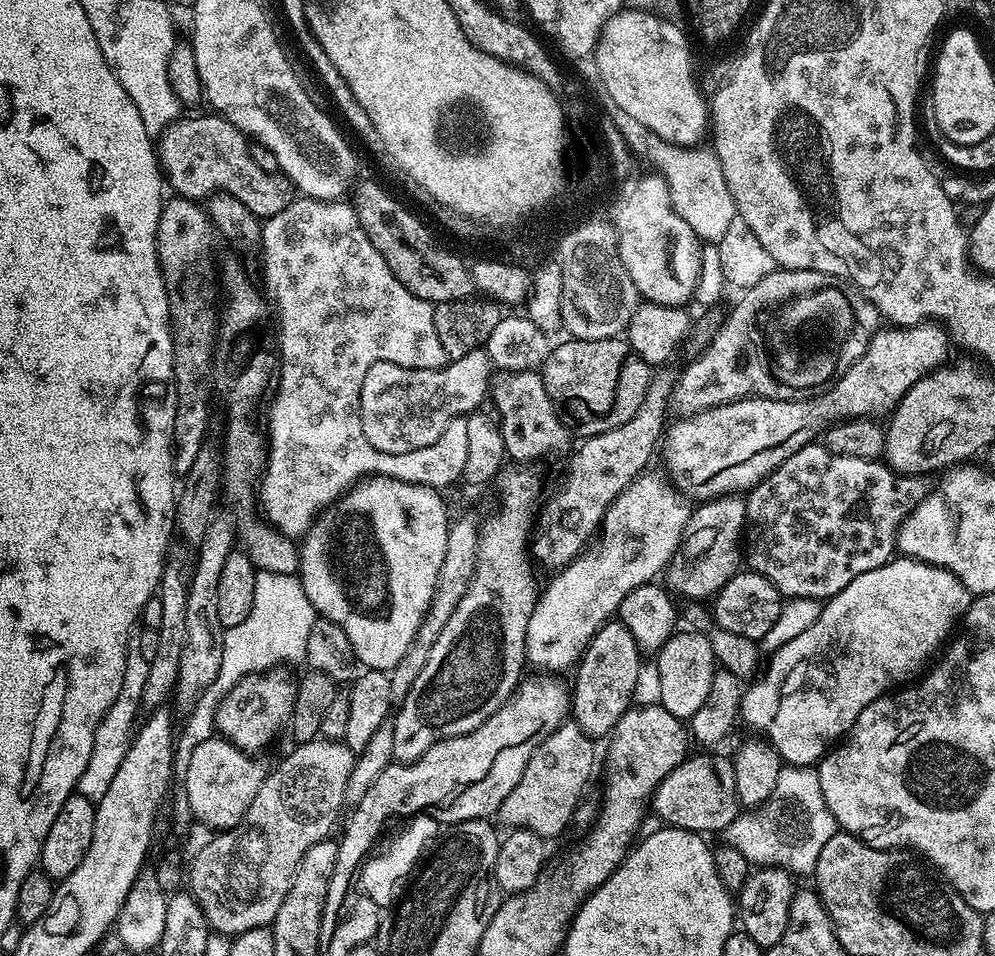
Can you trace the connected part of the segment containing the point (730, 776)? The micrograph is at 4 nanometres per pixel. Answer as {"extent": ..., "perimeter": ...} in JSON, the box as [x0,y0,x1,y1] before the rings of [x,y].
{"extent":[650,755,742,834],"perimeter":[[[689,755],[656,788],[650,802],[653,813],[661,816],[665,825],[685,828],[691,832],[709,834],[723,833],[742,811],[742,805],[734,784],[734,770],[731,759],[724,756]]]}

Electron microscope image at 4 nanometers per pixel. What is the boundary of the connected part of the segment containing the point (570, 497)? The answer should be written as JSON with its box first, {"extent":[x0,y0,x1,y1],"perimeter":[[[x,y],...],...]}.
{"extent":[534,366,677,566],"perimeter":[[[660,366],[653,371],[652,381],[646,390],[646,398],[642,398],[642,406],[634,410],[634,418],[630,422],[622,422],[614,430],[606,430],[597,436],[590,436],[579,441],[580,449],[572,456],[568,464],[568,477],[564,485],[557,490],[548,505],[543,505],[538,518],[538,532],[534,540],[534,552],[542,556],[546,564],[563,566],[571,564],[577,556],[585,551],[588,539],[597,535],[603,525],[604,515],[609,506],[616,501],[618,494],[633,484],[637,476],[652,460],[652,451],[657,451],[662,437],[666,432],[664,419],[670,412],[672,391],[676,386],[677,373],[671,372],[671,367]]]}

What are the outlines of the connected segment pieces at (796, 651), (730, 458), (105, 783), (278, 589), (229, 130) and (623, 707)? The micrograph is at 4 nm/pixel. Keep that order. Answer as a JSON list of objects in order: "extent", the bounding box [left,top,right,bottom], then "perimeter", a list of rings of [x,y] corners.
[{"extent":[740,558,973,765],"perimeter":[[[893,558],[880,568],[858,574],[846,590],[826,601],[818,614],[818,622],[810,630],[771,653],[769,660],[772,661],[769,664],[767,661],[759,679],[745,687],[740,703],[743,723],[767,737],[785,765],[815,765],[851,730],[858,714],[870,702],[897,686],[907,685],[937,655],[936,647],[953,635],[952,624],[961,623],[973,599],[973,593],[950,570],[923,564],[921,560]]]},{"extent":[662,322,950,502],"perimeter":[[[936,322],[913,324],[911,328],[888,326],[883,330],[873,331],[871,336],[872,341],[869,342],[868,349],[845,370],[844,377],[842,372],[831,387],[811,398],[767,400],[761,396],[753,396],[747,400],[732,400],[728,404],[708,408],[705,412],[693,412],[680,418],[673,428],[671,425],[667,429],[662,440],[664,468],[668,471],[666,476],[672,488],[681,497],[689,501],[696,500],[695,502],[747,493],[755,484],[762,482],[774,470],[778,470],[778,466],[782,466],[782,462],[786,462],[790,454],[798,454],[798,450],[813,443],[827,425],[845,420],[880,418],[880,415],[883,417],[891,413],[906,394],[906,390],[914,386],[914,382],[918,382],[947,361],[944,359],[948,356],[948,348],[950,349],[947,331]]]},{"extent":[76,630,148,802],"perimeter":[[[133,630],[128,634],[128,657],[126,658],[126,674],[122,674],[122,690],[118,690],[118,698],[114,698],[114,706],[106,710],[102,722],[98,722],[98,730],[94,730],[94,750],[90,750],[90,762],[86,762],[86,770],[82,770],[82,778],[78,778],[76,792],[87,800],[99,802],[102,794],[110,790],[110,782],[114,782],[114,774],[118,774],[118,766],[122,766],[122,758],[126,758],[126,750],[132,745],[134,729],[137,727],[136,715],[142,712],[142,690],[146,686],[146,670],[148,660],[142,658],[142,638],[140,632]]]},{"extent":[174,571,318,762],"perimeter":[[[257,571],[254,586],[254,607],[250,615],[238,626],[224,630],[222,642],[222,666],[218,666],[218,678],[204,691],[192,713],[187,717],[184,729],[179,729],[174,744],[177,761],[187,762],[196,748],[204,748],[207,740],[214,736],[216,708],[220,699],[242,678],[267,668],[283,665],[284,660],[300,660],[306,657],[306,642],[310,638],[310,626],[318,619],[318,613],[306,598],[306,590],[300,585],[299,575],[274,574]]]},{"extent":[158,114,294,218],"perimeter":[[[219,114],[177,118],[158,136],[158,159],[166,184],[177,197],[203,201],[214,192],[228,191],[259,218],[286,210],[294,199],[294,185],[280,172],[267,172],[250,158],[249,137]]]},{"extent":[570,622,642,737],"perimeter":[[[609,622],[600,627],[594,634],[591,644],[578,661],[576,672],[576,686],[570,690],[570,716],[581,730],[590,737],[611,737],[616,729],[616,723],[626,714],[628,708],[633,707],[632,695],[636,692],[636,683],[640,680],[640,659],[642,653],[634,642],[634,634],[626,630],[626,626],[619,622]]]}]

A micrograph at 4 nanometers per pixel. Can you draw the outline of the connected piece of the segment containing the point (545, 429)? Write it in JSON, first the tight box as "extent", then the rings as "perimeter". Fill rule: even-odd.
{"extent":[490,371,568,462],"perimeter":[[[497,371],[491,377],[490,398],[498,406],[500,432],[504,435],[505,450],[516,462],[540,460],[551,452],[560,452],[568,444],[568,427],[560,421],[558,405],[546,394],[544,377],[539,371]]]}

